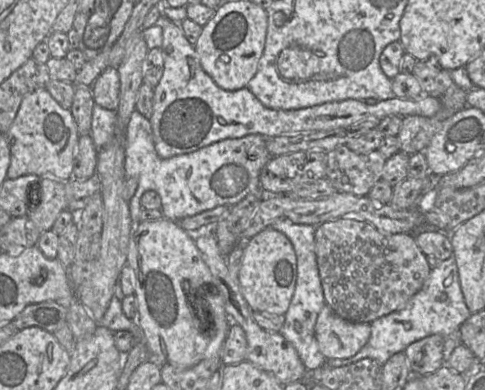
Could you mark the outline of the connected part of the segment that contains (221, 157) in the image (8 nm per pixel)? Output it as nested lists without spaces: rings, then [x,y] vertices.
[[[134,110],[126,127],[124,160],[125,179],[135,177],[138,180],[136,192],[128,203],[132,220],[141,222],[140,201],[148,190],[160,196],[163,217],[175,222],[217,206],[231,207],[248,194],[261,190],[259,176],[271,158],[265,140],[261,135],[250,134],[221,140],[191,153],[160,158],[155,151],[149,119]]]

